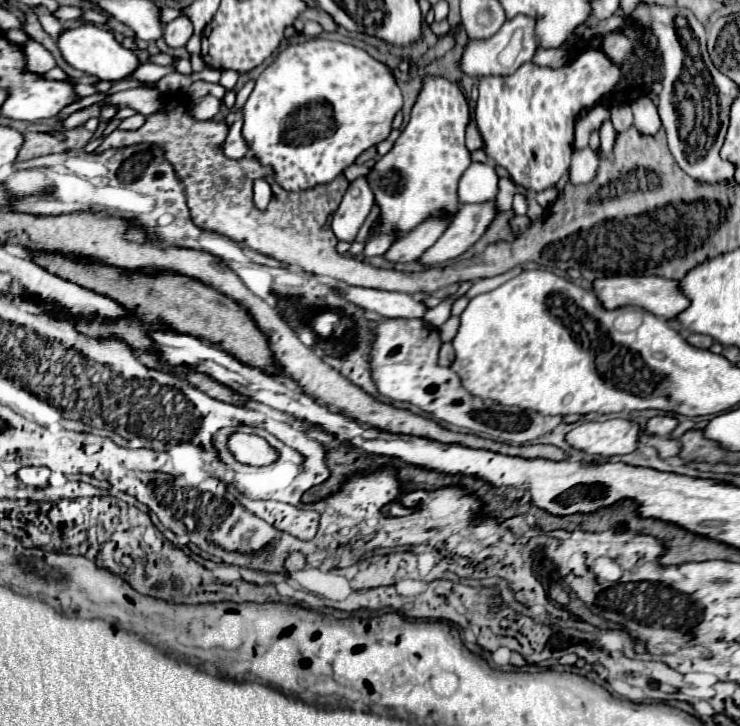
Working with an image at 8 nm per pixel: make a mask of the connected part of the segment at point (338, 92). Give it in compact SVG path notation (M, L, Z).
M310 38L282 50L278 58L256 78L254 90L242 108L242 136L252 154L264 166L274 170L274 178L284 190L300 192L332 182L346 166L354 164L366 148L386 140L392 130L392 118L400 108L402 92L384 64L352 44Z

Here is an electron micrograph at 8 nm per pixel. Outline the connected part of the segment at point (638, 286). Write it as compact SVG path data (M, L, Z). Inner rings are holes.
M608 276L592 282L592 290L606 310L622 308L622 306L638 306L654 316L662 316L666 320L676 320L676 316L690 304L690 300L678 290L676 280L654 278L654 276Z

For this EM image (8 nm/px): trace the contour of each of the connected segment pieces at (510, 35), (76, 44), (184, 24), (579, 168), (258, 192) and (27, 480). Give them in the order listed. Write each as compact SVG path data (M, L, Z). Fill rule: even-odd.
M516 16L512 20L506 20L500 28L500 32L496 32L494 36L486 38L486 40L468 40L468 44L464 46L464 52L458 60L458 68L472 76L472 78L482 78L482 76L510 76L514 74L524 62L530 62L538 50L538 38L534 34L534 22L530 22L530 18L522 18Z
M84 24L82 28L64 30L62 36L56 40L62 56L66 62L78 70L84 70L104 82L118 82L124 78L130 78L134 70L140 66L138 56L132 50L126 50L120 46L120 42L114 40L114 34L110 30L98 28L94 24Z
M180 16L176 20L172 20L170 24L166 24L166 30L164 30L164 42L170 46L170 48L180 48L180 46L186 46L186 42L190 40L194 28L192 28L192 22L188 16Z
M590 148L574 150L572 152L572 162L570 162L570 184L586 184L590 178L594 178L594 170L598 170L600 158Z
M266 180L254 182L254 206L256 206L258 210L264 210L264 208L268 206L270 198L272 198L272 190L270 190L268 182L266 182Z
M30 466L30 468L22 468L22 470L18 472L18 478L20 478L20 482L24 482L24 484L28 484L28 486L44 488L44 486L48 486L50 470L44 468L44 466L40 466L40 468Z

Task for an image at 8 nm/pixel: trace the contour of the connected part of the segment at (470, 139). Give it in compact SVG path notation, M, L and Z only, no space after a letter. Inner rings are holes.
M470 124L470 126L466 128L466 148L468 148L470 152L482 148L482 138L480 138L478 128L476 128L474 124Z

